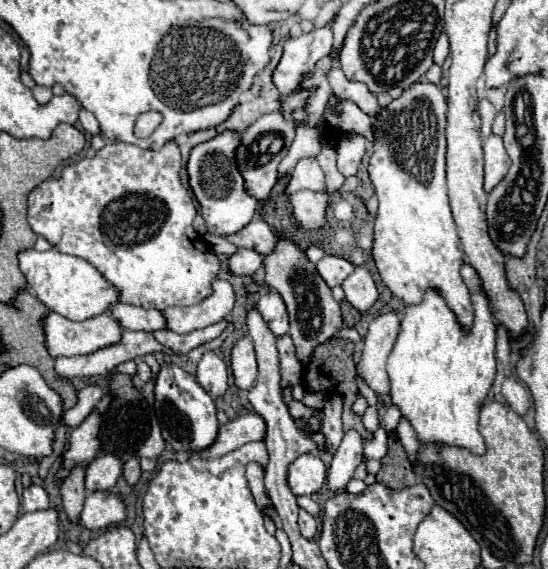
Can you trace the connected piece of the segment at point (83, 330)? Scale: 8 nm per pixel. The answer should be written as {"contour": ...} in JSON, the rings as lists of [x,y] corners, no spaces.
{"contour":[[[48,311],[46,317],[42,319],[42,331],[44,331],[44,337],[46,337],[46,349],[52,357],[72,357],[72,355],[88,355],[88,353],[94,353],[102,347],[108,347],[108,345],[114,345],[120,341],[122,337],[122,327],[120,323],[108,315],[108,313],[102,313],[102,315],[96,315],[96,317],[90,317],[86,321],[70,321],[54,311]]]}

